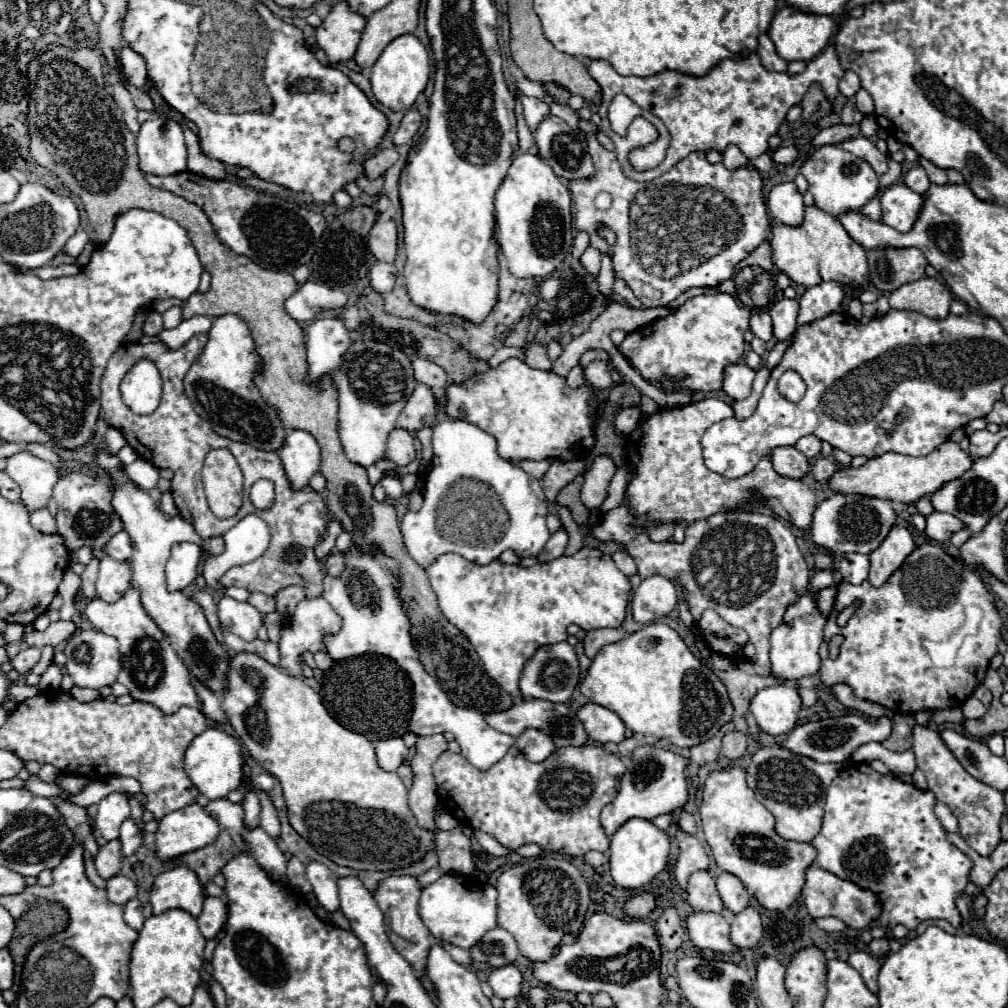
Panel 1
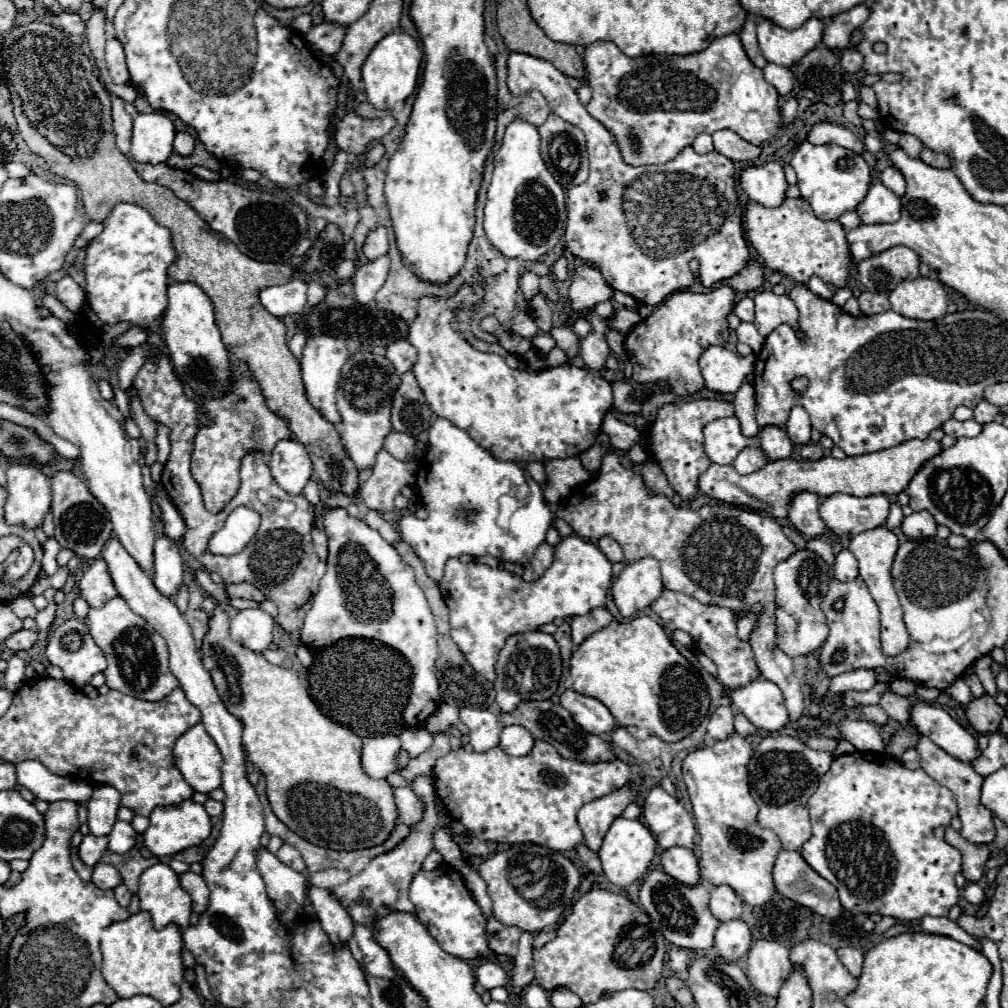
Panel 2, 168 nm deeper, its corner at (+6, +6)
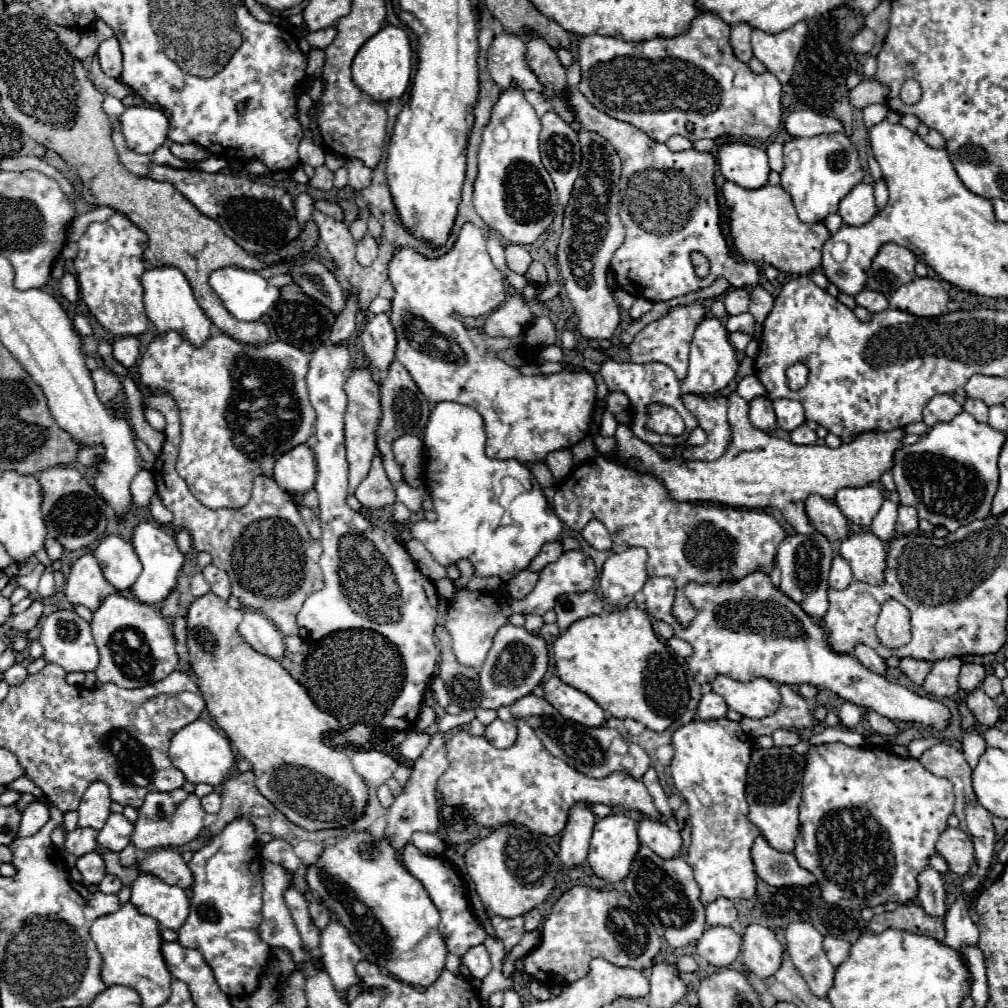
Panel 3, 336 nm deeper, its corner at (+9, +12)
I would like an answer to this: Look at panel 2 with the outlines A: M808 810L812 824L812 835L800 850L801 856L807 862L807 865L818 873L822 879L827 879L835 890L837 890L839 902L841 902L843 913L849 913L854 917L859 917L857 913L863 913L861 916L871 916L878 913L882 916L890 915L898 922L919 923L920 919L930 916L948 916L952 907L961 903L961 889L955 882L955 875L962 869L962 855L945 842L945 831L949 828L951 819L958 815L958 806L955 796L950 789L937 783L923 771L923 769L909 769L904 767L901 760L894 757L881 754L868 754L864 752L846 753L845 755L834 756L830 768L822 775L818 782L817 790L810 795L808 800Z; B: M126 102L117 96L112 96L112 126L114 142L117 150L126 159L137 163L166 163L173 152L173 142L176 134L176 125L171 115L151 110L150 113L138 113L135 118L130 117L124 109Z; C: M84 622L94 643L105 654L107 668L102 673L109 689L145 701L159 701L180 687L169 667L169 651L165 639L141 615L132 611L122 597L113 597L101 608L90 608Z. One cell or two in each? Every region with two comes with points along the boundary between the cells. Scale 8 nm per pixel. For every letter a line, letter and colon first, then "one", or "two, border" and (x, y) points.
A: one
B: two, border (133, 118), (129, 148), (129, 156), (132, 159)
C: one

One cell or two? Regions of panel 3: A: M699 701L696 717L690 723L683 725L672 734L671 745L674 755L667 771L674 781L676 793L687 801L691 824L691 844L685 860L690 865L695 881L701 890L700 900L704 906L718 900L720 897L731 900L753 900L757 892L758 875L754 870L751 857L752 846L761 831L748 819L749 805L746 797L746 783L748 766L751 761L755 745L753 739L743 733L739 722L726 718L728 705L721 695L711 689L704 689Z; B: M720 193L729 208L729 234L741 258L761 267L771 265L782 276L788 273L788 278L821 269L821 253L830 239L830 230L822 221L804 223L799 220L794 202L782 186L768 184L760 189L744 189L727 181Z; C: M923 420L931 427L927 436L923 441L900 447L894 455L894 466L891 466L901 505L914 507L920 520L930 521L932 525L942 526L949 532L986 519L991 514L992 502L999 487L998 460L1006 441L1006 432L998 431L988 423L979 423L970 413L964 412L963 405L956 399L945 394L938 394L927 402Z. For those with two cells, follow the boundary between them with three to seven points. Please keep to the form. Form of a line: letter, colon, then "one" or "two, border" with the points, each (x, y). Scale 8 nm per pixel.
A: two, border (696, 718), (701, 720), (714, 720), (718, 717), (725, 718)
B: one
C: two, border (963, 412), (959, 412), (948, 421), (940, 421), (931, 427)

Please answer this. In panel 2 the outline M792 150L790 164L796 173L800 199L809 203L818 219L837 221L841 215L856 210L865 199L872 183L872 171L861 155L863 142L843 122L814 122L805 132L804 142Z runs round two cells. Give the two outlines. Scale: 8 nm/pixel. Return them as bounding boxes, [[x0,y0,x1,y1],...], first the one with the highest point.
[[805,121,864,154],[790,139,872,221]]

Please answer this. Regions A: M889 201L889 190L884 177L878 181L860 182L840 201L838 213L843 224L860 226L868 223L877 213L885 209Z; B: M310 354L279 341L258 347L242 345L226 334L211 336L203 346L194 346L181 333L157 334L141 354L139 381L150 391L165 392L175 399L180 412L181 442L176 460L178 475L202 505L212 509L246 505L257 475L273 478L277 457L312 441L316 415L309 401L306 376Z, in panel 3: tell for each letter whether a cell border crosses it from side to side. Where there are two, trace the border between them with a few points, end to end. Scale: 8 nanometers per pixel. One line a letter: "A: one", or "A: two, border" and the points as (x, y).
A: two, border (872, 183), (875, 203), (880, 210)
B: one

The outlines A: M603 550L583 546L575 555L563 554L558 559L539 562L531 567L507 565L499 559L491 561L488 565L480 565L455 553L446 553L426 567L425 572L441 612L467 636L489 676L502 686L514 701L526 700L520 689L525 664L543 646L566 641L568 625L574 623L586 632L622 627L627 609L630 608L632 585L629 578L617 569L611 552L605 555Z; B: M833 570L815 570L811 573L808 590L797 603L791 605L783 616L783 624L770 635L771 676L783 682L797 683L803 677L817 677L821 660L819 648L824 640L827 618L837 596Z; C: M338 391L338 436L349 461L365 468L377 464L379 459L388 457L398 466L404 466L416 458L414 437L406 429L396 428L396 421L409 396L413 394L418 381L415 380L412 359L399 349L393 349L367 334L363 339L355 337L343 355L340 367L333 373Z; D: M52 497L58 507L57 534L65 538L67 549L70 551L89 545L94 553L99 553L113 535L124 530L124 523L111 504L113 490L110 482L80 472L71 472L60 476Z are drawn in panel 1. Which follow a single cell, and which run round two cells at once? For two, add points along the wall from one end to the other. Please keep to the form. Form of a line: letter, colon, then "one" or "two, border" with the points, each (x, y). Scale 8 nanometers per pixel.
A: one
B: two, border (835, 586), (823, 586), (811, 593), (814, 605), (826, 618)
C: two, border (395, 428), (388, 433), (385, 443), (386, 455)
D: one

